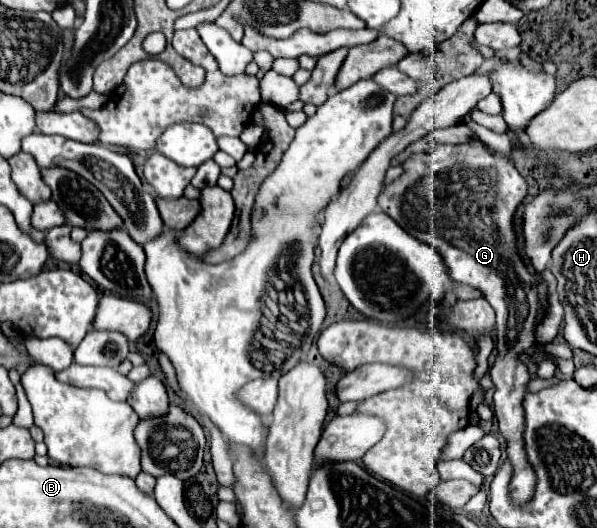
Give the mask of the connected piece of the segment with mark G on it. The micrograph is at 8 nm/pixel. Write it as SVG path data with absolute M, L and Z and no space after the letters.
M481 140L459 146L441 144L429 154L413 154L401 166L403 174L387 184L377 198L381 210L407 234L437 250L447 274L459 284L477 288L497 314L497 360L489 370L497 388L493 410L507 440L507 458L515 466L513 498L525 502L533 494L535 474L521 444L521 398L527 392L529 372L517 356L535 344L537 292L533 292L533 274L517 254L513 214L527 194L527 182L509 160L493 156Z

